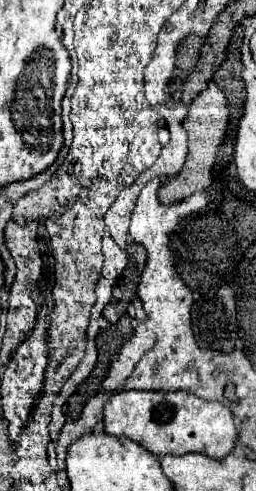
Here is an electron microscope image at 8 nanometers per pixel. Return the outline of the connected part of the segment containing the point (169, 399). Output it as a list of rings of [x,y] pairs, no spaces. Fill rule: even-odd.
[[[121,390],[113,394],[103,410],[105,432],[113,436],[127,436],[153,452],[163,454],[187,454],[201,452],[209,458],[221,460],[227,456],[237,438],[233,414],[219,402],[207,402],[189,392],[147,392],[147,390]]]

